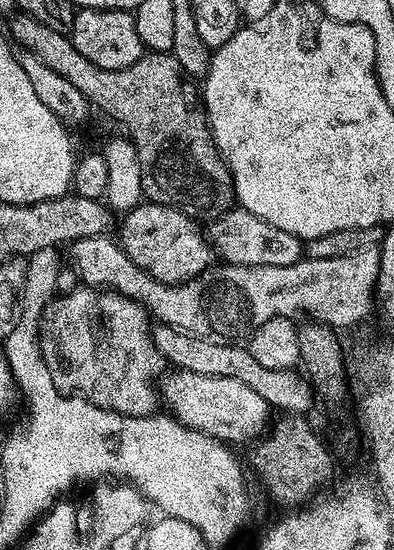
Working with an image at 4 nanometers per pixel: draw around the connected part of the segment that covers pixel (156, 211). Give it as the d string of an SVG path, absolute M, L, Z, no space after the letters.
M140 203L130 209L121 218L122 249L152 279L165 285L179 285L182 281L191 281L209 269L216 254L208 240L207 234L197 225L191 214L183 213L181 209L173 209L167 205Z

